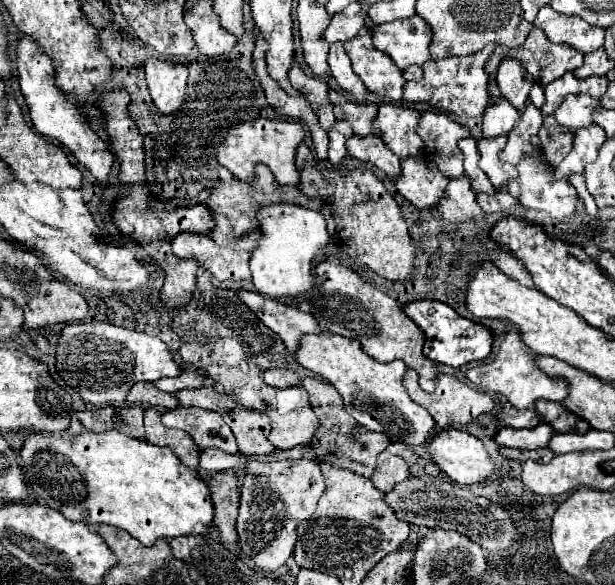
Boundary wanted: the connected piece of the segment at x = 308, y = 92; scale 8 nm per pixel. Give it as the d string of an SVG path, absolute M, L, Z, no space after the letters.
M293 62L291 70L289 70L289 80L293 84L293 88L297 88L299 92L305 94L305 98L309 100L313 112L319 118L319 124L323 130L333 128L335 124L335 116L333 116L333 104L329 100L329 86L325 82L325 78L317 78L311 74L305 74L297 62Z

